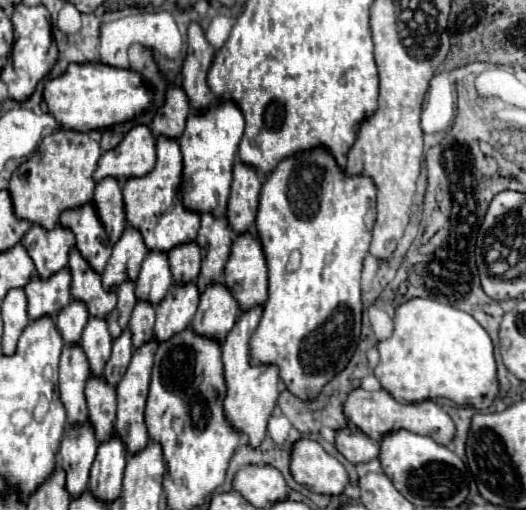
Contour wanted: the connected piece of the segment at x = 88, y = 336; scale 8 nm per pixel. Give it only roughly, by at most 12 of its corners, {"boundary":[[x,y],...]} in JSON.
{"boundary":[[90,318],[80,346],[90,372],[102,376],[110,358],[106,320]]}

